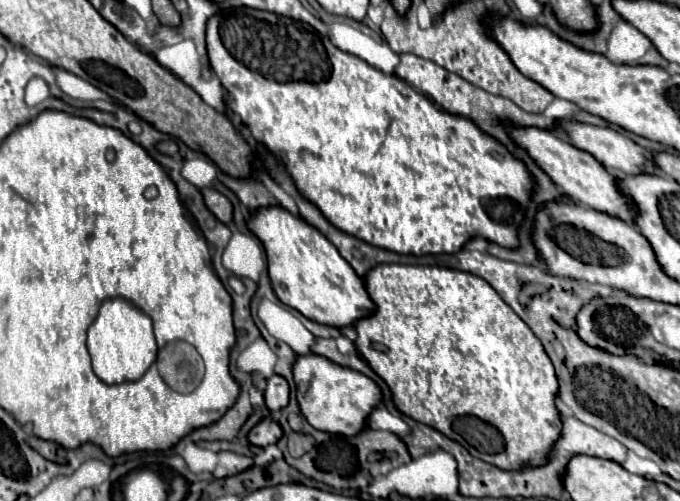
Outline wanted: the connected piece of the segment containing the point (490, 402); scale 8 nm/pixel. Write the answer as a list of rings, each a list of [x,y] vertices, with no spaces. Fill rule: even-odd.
[[[390,263],[370,269],[364,283],[376,311],[354,323],[358,335],[354,345],[370,369],[390,387],[394,407],[400,413],[430,425],[460,443],[470,455],[500,469],[520,467],[528,459],[544,459],[544,451],[560,435],[560,415],[554,405],[558,387],[554,367],[530,327],[484,279],[448,267]],[[372,341],[384,345],[386,351],[370,349]],[[460,417],[466,417],[466,421],[456,423]]]

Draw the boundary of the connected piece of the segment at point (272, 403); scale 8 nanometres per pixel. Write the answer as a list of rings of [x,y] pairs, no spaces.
[[[272,375],[268,379],[266,391],[264,391],[264,405],[270,411],[280,411],[288,405],[288,397],[290,397],[290,387],[288,387],[286,379],[280,375]]]

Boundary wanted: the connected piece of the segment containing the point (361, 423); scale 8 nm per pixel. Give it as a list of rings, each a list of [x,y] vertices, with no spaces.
[[[314,353],[296,355],[292,365],[292,375],[298,387],[296,399],[300,405],[300,413],[314,429],[320,431],[328,431],[336,435],[356,435],[360,427],[366,427],[368,413],[382,399],[382,393],[372,379],[368,379],[366,375],[354,369],[332,363],[322,355],[314,355]]]

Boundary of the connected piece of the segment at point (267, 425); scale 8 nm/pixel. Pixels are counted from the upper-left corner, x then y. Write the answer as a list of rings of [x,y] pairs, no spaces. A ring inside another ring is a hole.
[[[264,417],[252,431],[248,433],[248,441],[258,447],[266,447],[270,443],[276,443],[282,437],[282,429],[278,423],[274,423],[270,417]]]

